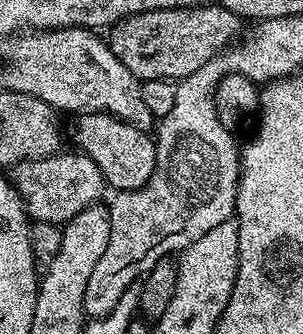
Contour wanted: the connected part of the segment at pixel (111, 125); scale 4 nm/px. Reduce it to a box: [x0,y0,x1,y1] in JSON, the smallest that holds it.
[75,113,155,191]

